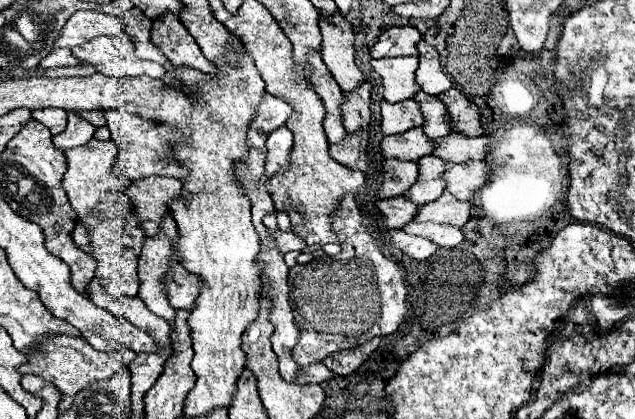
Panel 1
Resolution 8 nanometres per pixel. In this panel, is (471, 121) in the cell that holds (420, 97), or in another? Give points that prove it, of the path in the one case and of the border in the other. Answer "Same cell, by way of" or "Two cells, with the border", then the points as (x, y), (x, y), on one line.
Two cells, with the border (438, 95), (439, 100), (443, 102), (444, 107), (446, 108), (447, 116), (450, 116), (450, 121), (452, 121), (451, 128), (453, 130)

